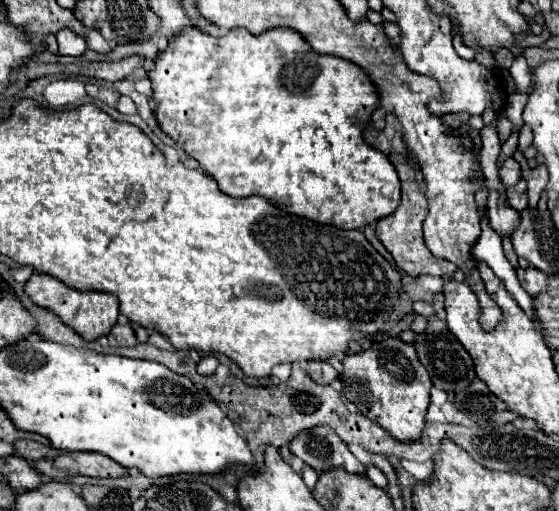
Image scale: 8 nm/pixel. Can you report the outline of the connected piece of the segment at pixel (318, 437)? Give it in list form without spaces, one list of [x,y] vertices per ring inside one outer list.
[[[314,426],[296,434],[290,440],[290,450],[318,472],[322,468],[328,470],[330,466],[342,466],[350,474],[364,474],[362,462],[354,458],[354,454],[330,426]]]

